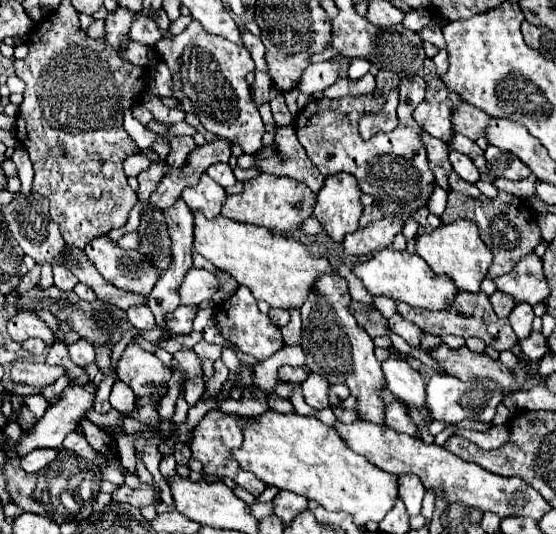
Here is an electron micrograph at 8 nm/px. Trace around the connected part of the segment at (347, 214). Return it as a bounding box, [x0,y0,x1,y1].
[313,173,363,243]

